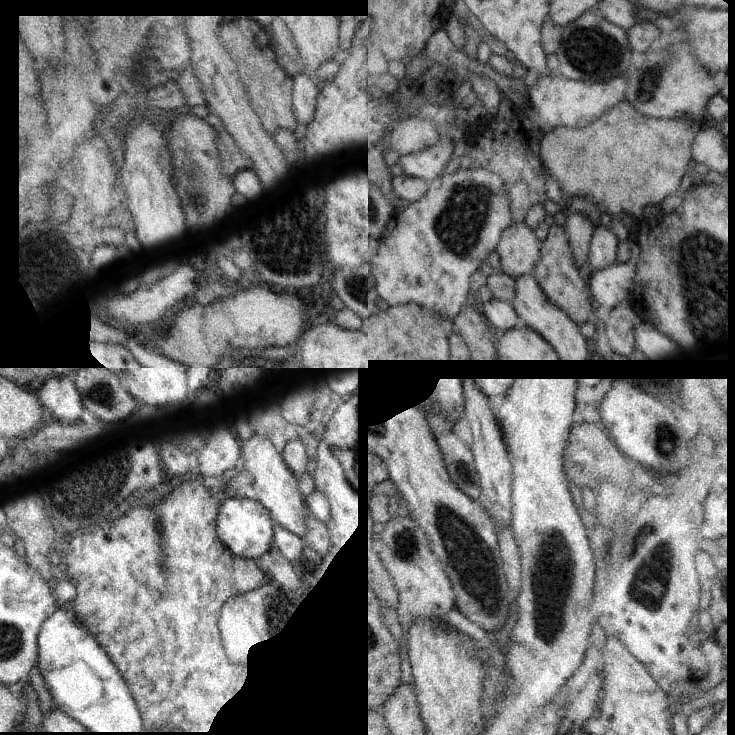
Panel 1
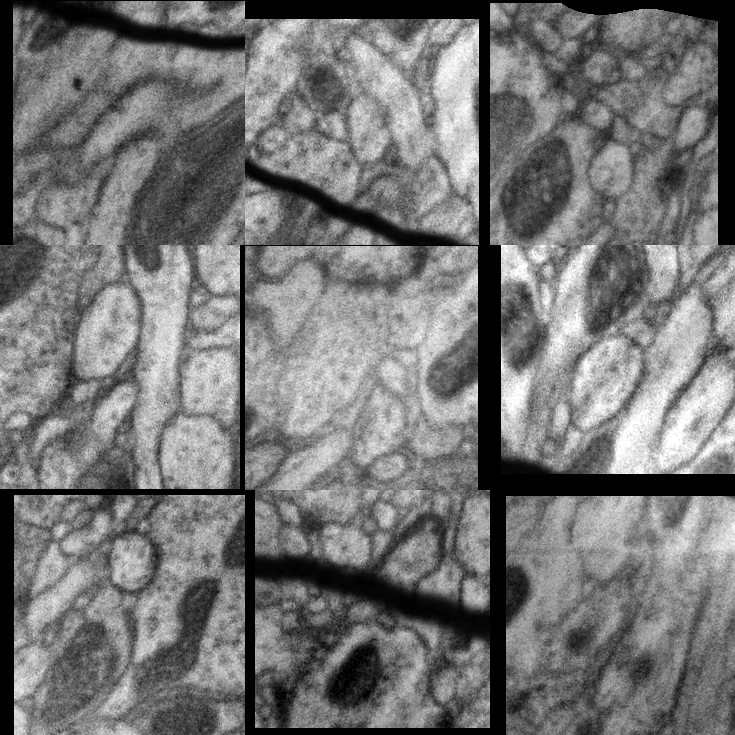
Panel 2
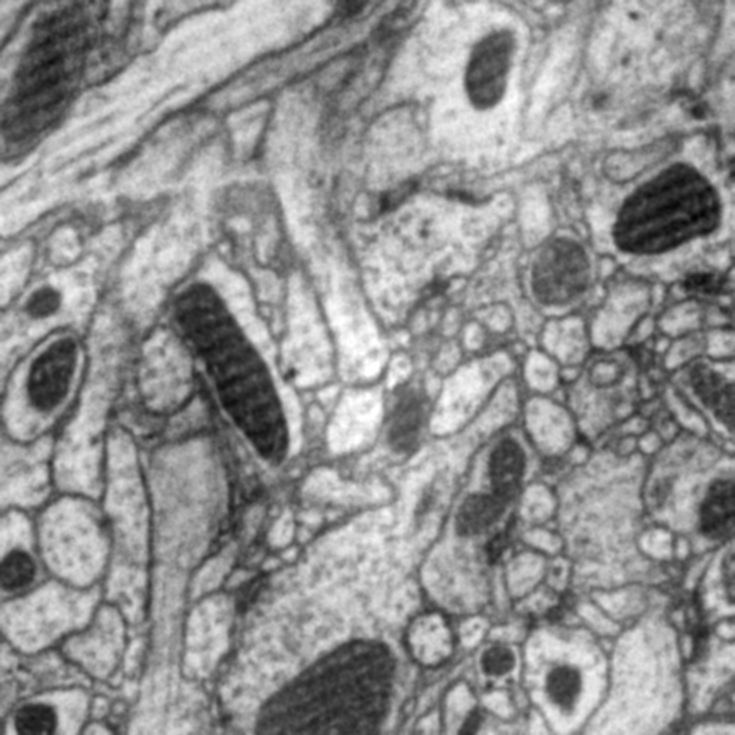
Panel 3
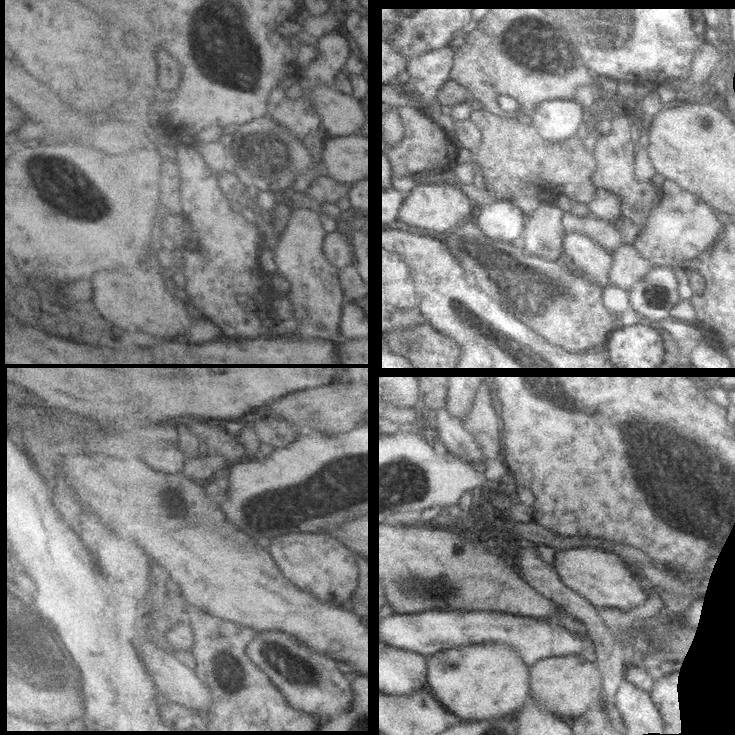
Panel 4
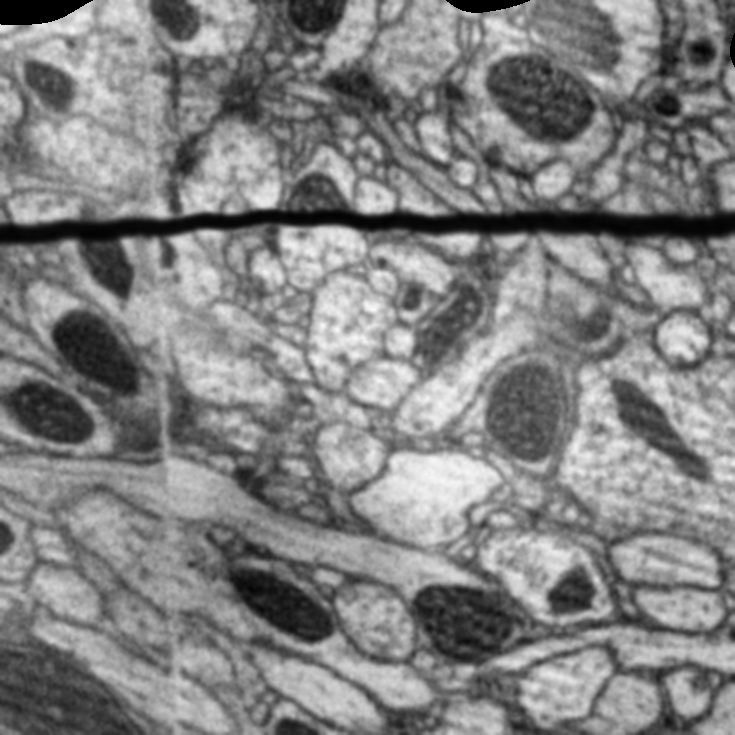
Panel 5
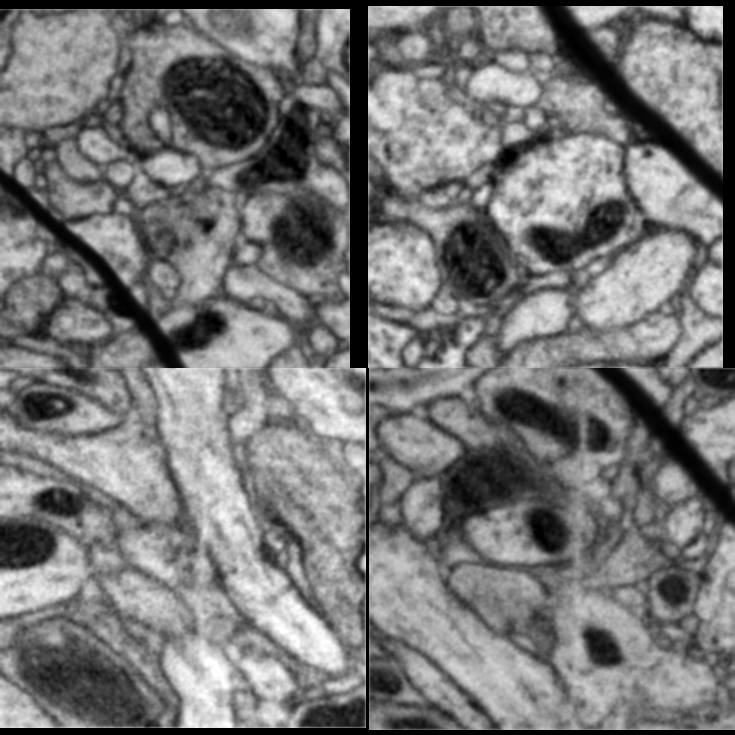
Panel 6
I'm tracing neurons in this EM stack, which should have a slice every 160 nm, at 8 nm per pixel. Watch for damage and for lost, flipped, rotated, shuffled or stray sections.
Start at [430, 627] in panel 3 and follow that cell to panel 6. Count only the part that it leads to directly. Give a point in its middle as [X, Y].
[717, 14]

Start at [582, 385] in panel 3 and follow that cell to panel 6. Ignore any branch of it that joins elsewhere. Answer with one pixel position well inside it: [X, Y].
[77, 200]

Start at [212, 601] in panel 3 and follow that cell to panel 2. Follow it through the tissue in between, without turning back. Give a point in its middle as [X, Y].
[109, 329]

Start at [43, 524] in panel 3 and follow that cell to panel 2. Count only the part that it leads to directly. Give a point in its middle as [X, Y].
[197, 456]

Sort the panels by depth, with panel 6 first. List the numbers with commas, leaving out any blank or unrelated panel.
6, 1, 5, 2, 4, 3

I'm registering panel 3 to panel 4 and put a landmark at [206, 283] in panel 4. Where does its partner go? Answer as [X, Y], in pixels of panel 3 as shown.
[422, 228]

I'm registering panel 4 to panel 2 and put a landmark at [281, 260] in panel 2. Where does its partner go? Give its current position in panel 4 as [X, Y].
[181, 11]

